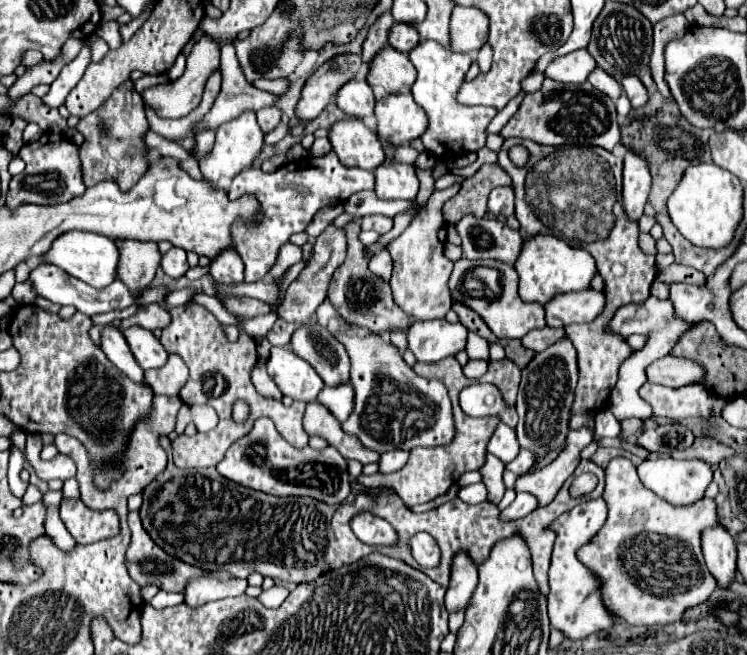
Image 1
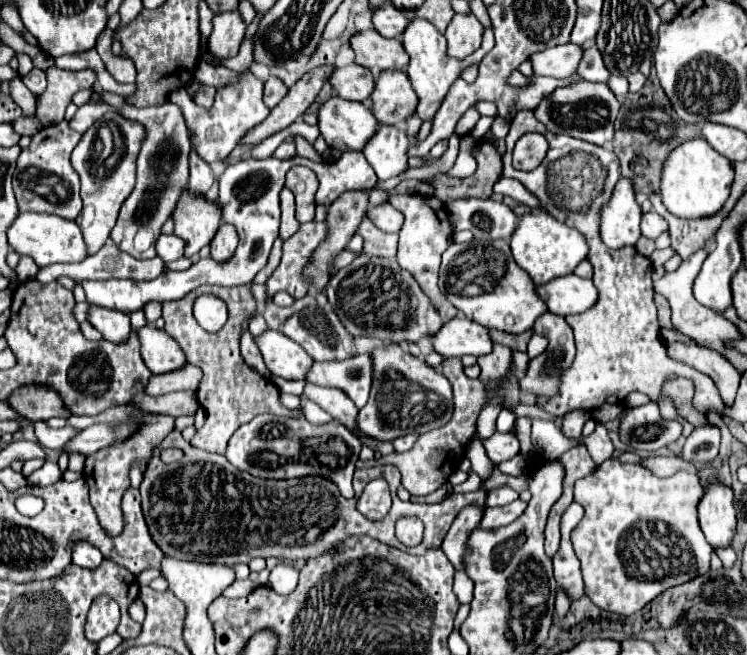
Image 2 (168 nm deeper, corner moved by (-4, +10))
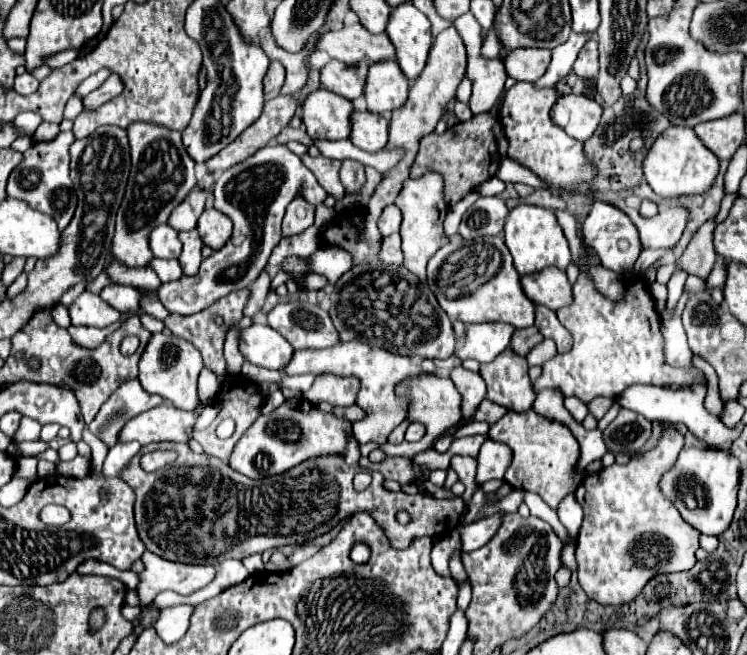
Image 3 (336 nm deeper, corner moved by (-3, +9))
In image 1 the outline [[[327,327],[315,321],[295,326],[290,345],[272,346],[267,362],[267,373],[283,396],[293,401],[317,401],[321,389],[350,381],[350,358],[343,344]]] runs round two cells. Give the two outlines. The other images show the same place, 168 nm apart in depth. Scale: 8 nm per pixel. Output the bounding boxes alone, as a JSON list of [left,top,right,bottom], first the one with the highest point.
[[290,321,350,386],[266,345,326,403]]

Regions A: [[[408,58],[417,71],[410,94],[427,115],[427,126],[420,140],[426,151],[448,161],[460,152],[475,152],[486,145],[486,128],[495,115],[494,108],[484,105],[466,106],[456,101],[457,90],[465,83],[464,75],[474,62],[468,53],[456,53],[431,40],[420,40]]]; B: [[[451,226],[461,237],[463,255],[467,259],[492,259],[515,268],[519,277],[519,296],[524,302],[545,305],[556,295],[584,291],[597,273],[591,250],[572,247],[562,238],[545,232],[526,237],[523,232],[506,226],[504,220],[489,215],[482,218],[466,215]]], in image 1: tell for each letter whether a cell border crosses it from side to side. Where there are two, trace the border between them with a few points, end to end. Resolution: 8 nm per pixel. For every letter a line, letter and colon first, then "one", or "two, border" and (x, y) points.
A: one
B: two, border (524, 236), (520, 252), (511, 264)

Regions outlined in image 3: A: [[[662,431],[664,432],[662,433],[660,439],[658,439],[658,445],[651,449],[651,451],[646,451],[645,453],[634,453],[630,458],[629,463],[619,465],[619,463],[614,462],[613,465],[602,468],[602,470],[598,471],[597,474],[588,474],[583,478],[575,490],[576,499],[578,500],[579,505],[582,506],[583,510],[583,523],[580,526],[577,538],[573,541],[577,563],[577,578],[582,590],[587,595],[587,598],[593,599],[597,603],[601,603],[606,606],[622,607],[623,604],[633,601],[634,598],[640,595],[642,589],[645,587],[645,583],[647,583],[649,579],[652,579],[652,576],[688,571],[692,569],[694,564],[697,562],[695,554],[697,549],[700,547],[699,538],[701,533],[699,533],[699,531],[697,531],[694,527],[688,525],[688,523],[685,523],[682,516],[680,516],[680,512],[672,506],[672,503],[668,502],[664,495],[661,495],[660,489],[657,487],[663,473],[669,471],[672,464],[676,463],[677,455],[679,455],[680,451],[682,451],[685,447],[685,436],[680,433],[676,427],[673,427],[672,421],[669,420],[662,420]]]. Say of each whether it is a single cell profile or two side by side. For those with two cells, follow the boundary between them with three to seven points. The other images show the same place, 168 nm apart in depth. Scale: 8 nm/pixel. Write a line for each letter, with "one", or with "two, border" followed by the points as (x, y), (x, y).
A: one

